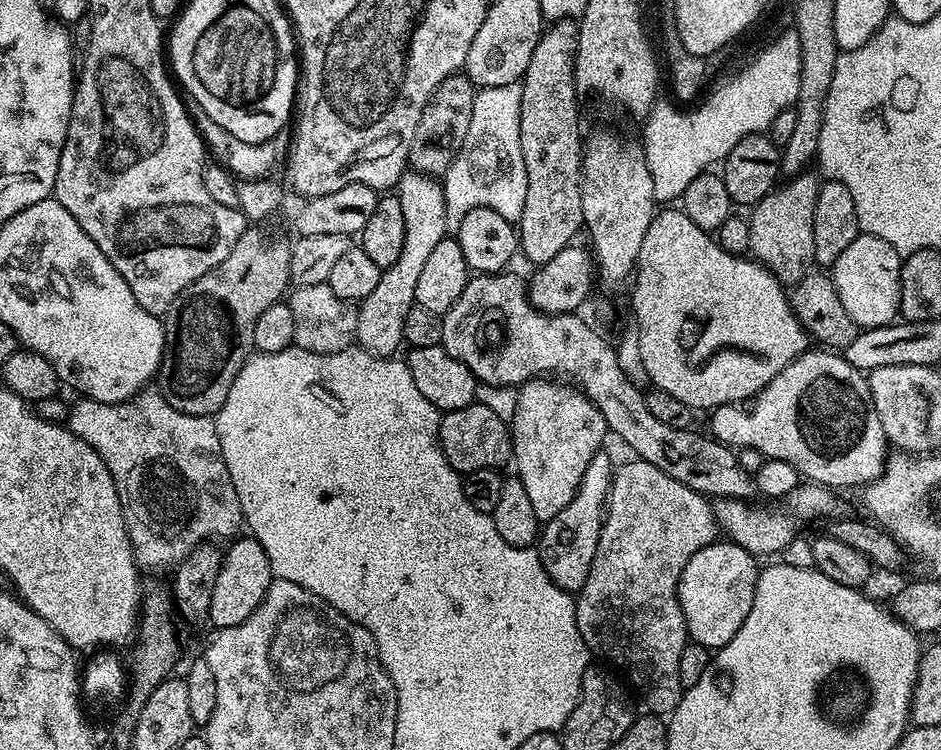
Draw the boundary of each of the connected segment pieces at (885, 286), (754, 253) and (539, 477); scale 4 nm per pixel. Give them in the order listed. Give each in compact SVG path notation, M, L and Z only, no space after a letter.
M856 236L846 250L830 266L832 285L838 290L838 298L842 298L842 306L846 306L846 314L854 318L857 329L875 330L893 323L900 311L900 253L890 246L890 242L882 242L882 238Z
M808 175L785 179L765 194L751 209L752 216L747 217L750 226L748 252L751 259L763 264L785 286L795 286L803 276L809 275L811 268L808 267L813 267L816 258L814 208L818 206L821 181Z
M537 378L519 385L518 389L517 410L510 421L515 475L522 486L526 486L534 514L540 521L547 522L562 511L562 506L570 506L570 498L578 494L590 458L605 447L608 423L594 402L571 383Z

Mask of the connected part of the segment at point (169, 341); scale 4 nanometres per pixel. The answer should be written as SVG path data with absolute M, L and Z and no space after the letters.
M260 226L245 227L239 242L226 254L226 258L218 266L214 266L202 278L198 278L179 298L169 306L164 321L164 353L160 359L160 370L154 380L158 390L182 414L191 416L215 417L220 407L226 402L226 394L230 394L230 386L234 386L234 378L242 370L248 357L254 352L254 322L258 322L258 314L272 304L281 303L284 291L290 288L290 254L291 243L284 240L271 240Z

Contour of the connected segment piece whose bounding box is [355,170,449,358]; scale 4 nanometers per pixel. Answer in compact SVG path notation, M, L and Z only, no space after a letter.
M415 170L405 171L404 177L394 189L395 195L400 197L402 202L402 215L406 222L406 239L402 242L402 254L394 266L383 269L378 278L378 286L374 291L358 304L357 328L355 343L369 352L371 356L391 357L404 344L404 319L409 310L416 302L415 288L418 286L418 277L422 275L422 266L426 263L434 246L442 242L449 235L446 224L446 198L444 197L444 185L437 177L428 176L425 172Z

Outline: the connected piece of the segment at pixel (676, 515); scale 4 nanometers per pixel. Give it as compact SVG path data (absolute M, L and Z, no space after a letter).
M628 458L624 465L617 467L612 473L612 490L608 493L608 502L604 513L604 525L598 538L598 550L594 550L594 562L590 562L590 574L586 574L586 582L582 582L579 592L575 593L576 602L576 625L586 642L589 653L593 657L601 656L605 660L605 665L613 664L615 671L627 683L632 683L640 691L640 696L644 699L644 704L649 713L655 714L661 718L667 717L678 706L678 702L684 697L684 687L678 678L678 662L682 658L682 650L690 643L686 618L682 614L682 606L678 602L678 582L686 562L700 548L705 548L711 544L717 543L718 525L716 513L709 497L701 496L699 492L690 490L690 486L682 486L678 478L670 478L670 474L662 474L658 466L650 466L650 462L639 458Z

